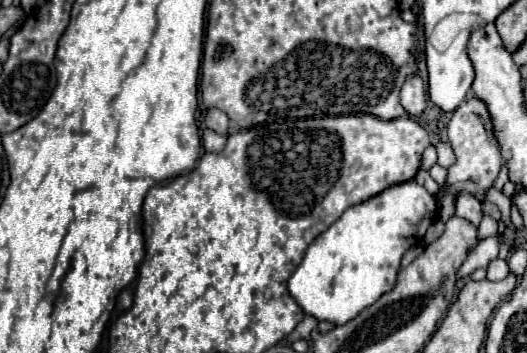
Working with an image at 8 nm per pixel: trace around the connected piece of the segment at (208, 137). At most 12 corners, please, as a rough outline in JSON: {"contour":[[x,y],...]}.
{"contour":[[204,130],[202,144],[206,152],[220,152],[226,138]]}

